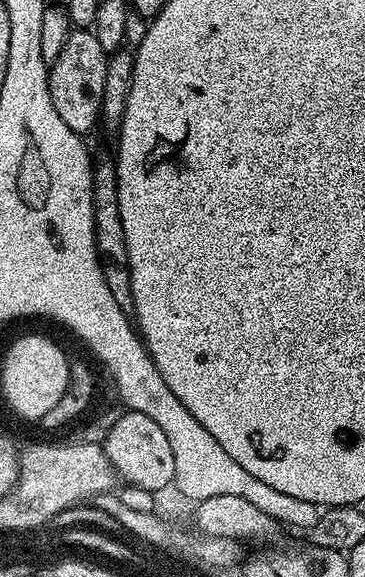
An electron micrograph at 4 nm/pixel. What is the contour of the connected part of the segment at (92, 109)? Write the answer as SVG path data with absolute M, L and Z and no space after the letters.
M73 28L68 34L62 51L58 51L58 59L51 61L48 71L50 99L54 99L54 111L58 111L58 119L64 120L70 131L88 135L92 128L97 128L107 62L108 54L102 43L98 43L98 39L88 29L78 28Z

